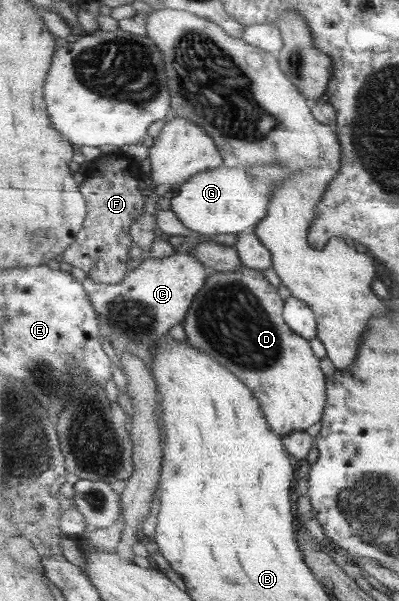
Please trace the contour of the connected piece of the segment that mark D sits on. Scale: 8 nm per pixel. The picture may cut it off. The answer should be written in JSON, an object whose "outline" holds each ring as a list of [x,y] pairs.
{"outline":[[[244,265],[232,272],[209,272],[206,285],[195,296],[184,321],[188,342],[230,368],[239,380],[250,387],[262,405],[271,432],[285,437],[295,432],[306,432],[311,425],[322,421],[327,407],[327,377],[321,371],[321,358],[311,349],[311,343],[293,331],[284,319],[286,300],[269,283],[265,273]]]}

